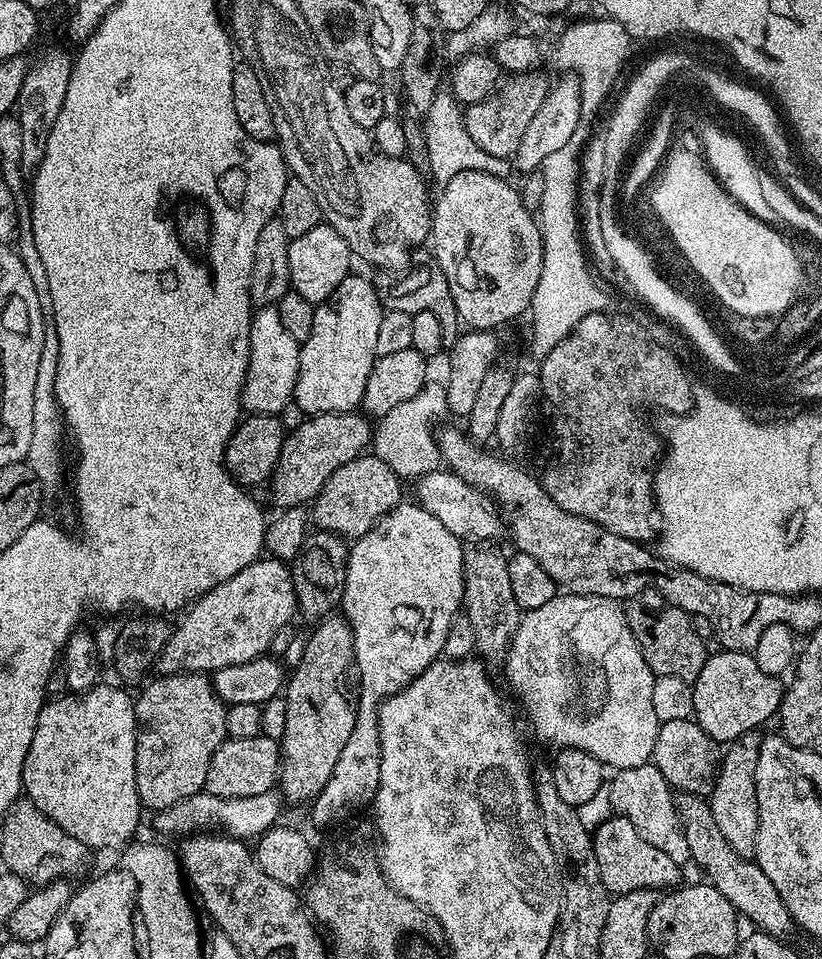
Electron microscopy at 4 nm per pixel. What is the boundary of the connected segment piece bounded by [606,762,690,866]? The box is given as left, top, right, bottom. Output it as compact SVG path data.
M651 762L619 769L613 776L616 777L613 780L611 777L606 788L613 813L626 818L626 822L630 822L630 826L634 826L634 830L642 834L646 842L650 842L650 846L658 846L662 854L670 854L670 858L674 858L676 864L687 865L690 857L686 846L686 834L682 834L682 822L678 818L676 799L666 778Z

